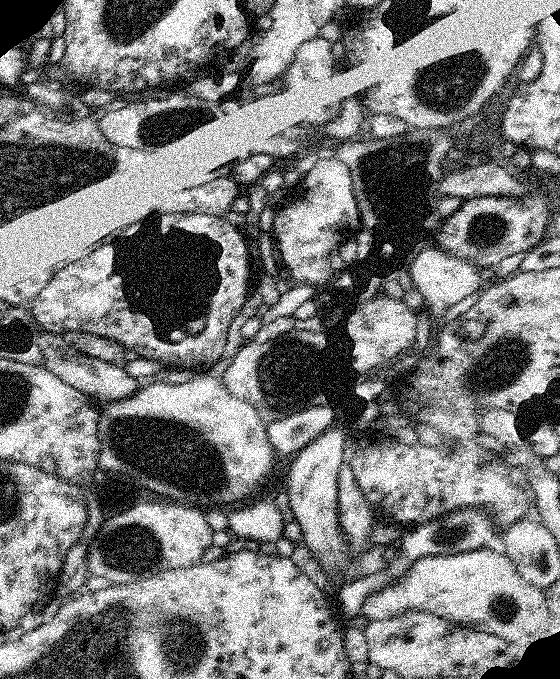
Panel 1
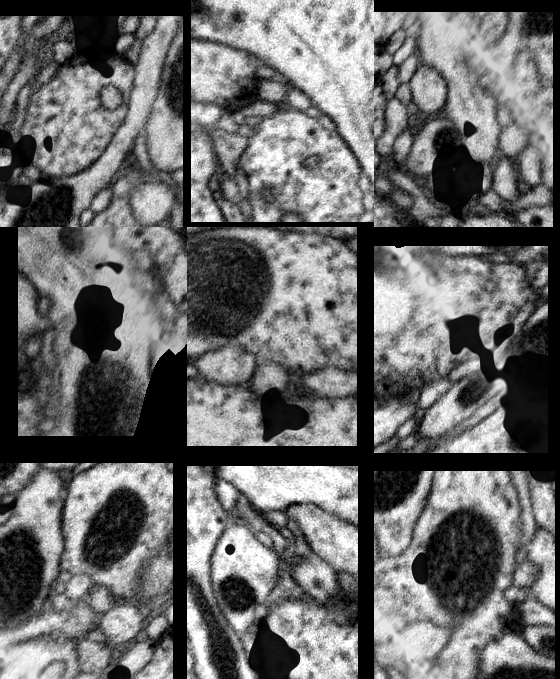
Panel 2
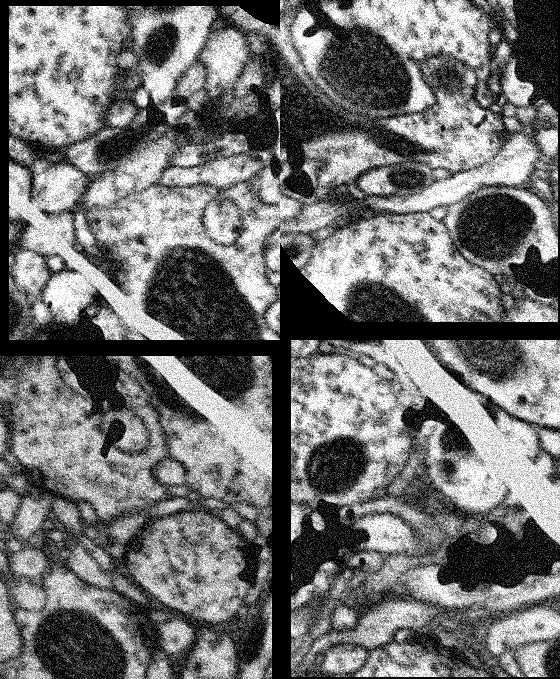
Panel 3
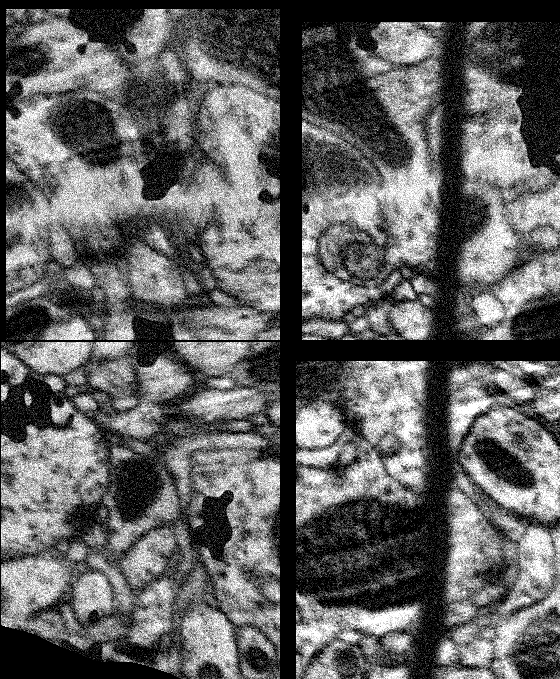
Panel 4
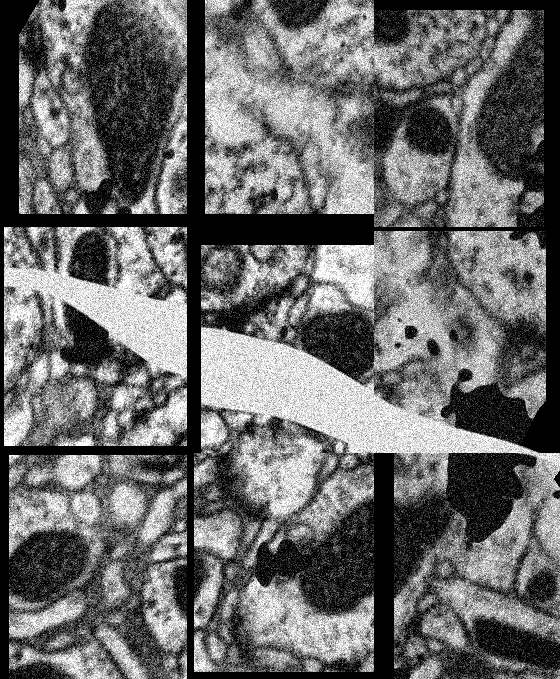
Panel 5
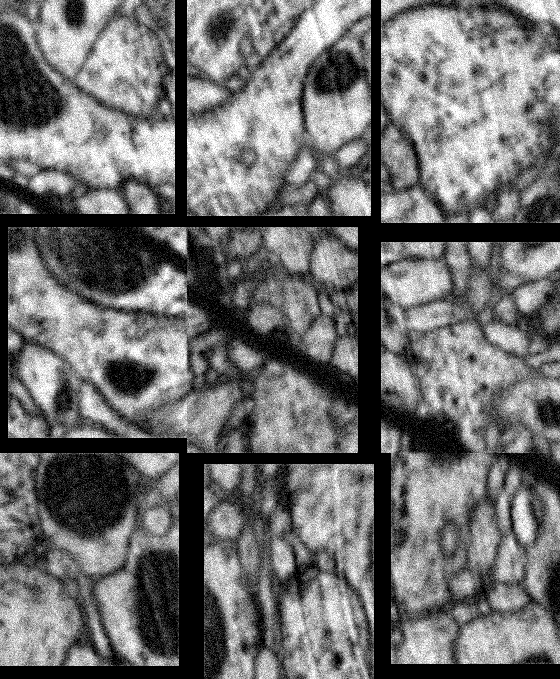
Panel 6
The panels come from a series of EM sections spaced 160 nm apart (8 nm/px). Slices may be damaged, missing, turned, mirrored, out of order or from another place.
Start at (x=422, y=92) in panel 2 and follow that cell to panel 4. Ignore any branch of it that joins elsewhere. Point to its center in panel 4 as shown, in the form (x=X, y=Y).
(x=412, y=322)

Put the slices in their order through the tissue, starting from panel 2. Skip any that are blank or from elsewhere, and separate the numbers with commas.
2, 6, 3, 4, 5, 1

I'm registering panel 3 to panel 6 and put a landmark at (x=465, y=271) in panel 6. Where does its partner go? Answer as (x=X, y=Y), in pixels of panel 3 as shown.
(x=108, y=142)

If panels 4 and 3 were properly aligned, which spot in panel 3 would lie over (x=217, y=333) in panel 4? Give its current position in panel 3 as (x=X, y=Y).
(x=492, y=627)

